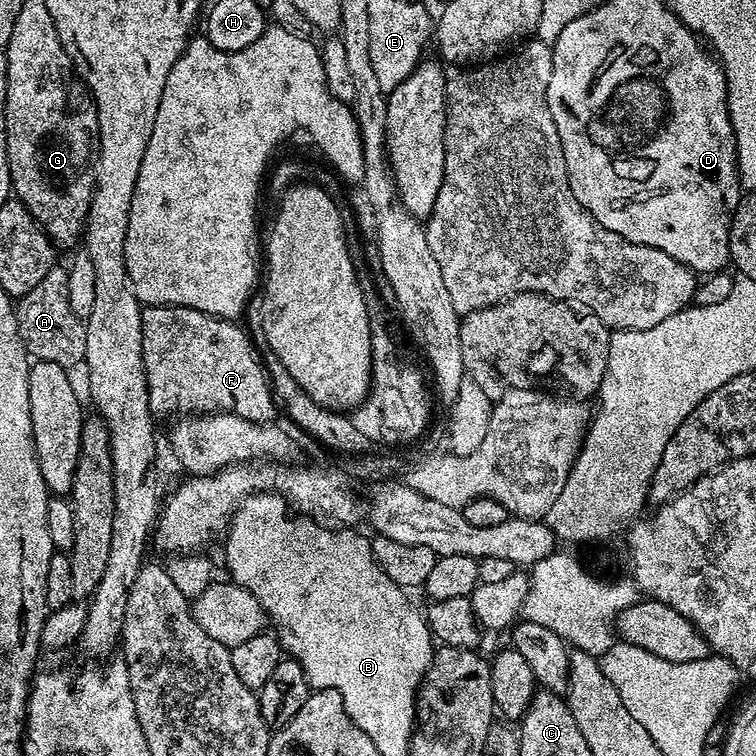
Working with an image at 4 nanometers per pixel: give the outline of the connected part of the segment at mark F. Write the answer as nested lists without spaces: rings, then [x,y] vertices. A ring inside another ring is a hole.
[[[167,304],[145,307],[142,311],[142,362],[148,387],[148,405],[153,415],[167,412],[196,414],[201,410],[228,412],[252,423],[266,424],[277,415],[278,405],[272,398],[272,385],[263,363],[252,346],[252,338],[239,323],[221,320],[193,308],[178,308]]]

